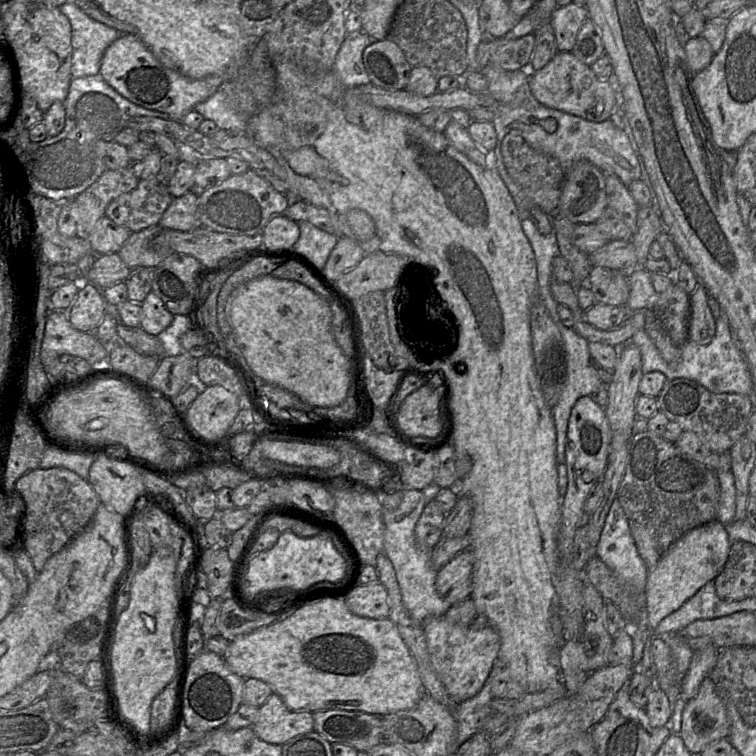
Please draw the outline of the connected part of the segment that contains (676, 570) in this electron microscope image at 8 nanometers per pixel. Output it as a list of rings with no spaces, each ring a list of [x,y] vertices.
[[[717,520],[694,528],[675,541],[657,565],[648,571],[644,613],[649,627],[655,628],[702,586],[714,581],[727,561],[729,550],[726,526]]]

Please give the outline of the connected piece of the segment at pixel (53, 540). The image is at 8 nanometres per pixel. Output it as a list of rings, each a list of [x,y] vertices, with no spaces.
[[[66,468],[32,470],[16,481],[15,489],[25,503],[21,525],[25,532],[24,549],[39,573],[52,555],[86,527],[101,501],[88,480]]]

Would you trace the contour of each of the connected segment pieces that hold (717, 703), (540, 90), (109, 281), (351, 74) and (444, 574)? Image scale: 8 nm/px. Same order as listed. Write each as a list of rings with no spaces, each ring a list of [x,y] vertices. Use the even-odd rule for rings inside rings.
[[[707,677],[697,695],[686,702],[679,735],[689,752],[699,755],[711,743],[728,739],[729,733],[725,704],[715,683]]]
[[[558,52],[542,69],[531,72],[529,87],[533,97],[542,105],[591,122],[609,119],[615,109],[613,84],[598,78],[591,67],[572,52]]]
[[[118,253],[96,256],[87,274],[87,281],[98,289],[106,289],[117,283],[125,282],[132,270],[121,260]]]
[[[363,31],[346,36],[336,55],[332,70],[343,87],[354,88],[370,83],[364,68],[362,54],[373,41]]]
[[[461,552],[438,570],[436,591],[449,603],[456,604],[470,597],[472,592],[473,554]]]

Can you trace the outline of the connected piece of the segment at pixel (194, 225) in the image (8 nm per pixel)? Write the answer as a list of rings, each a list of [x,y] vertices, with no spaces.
[[[192,190],[180,197],[173,198],[158,225],[180,232],[189,232],[202,227],[197,206],[198,192]]]

